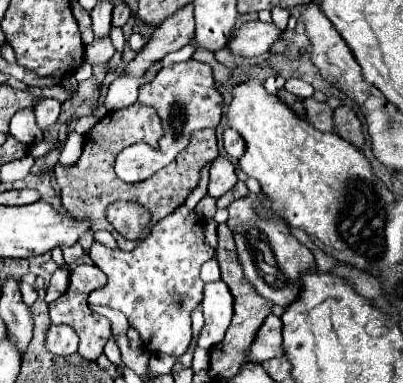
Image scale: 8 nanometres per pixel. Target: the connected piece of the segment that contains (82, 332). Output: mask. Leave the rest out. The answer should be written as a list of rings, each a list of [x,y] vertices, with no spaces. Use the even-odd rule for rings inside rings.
[[[81,264],[77,268],[73,268],[71,278],[69,278],[69,288],[63,296],[59,296],[55,302],[49,304],[49,316],[51,322],[55,324],[67,324],[71,326],[77,336],[79,336],[79,354],[87,360],[97,360],[103,354],[103,346],[105,342],[111,338],[111,322],[105,316],[99,316],[95,312],[89,310],[87,306],[87,296],[97,290],[103,288],[107,284],[107,276],[93,264]]]

